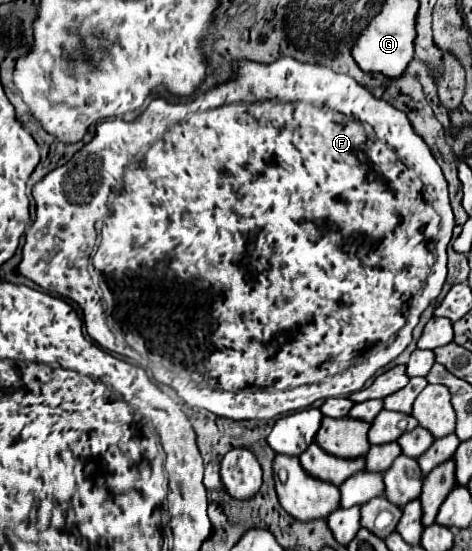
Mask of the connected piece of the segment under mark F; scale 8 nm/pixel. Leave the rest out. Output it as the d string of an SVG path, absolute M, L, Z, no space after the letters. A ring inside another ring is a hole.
M282 56L282 58L278 58L278 60L274 60L274 62L270 62L270 64L262 64L262 62L254 62L254 60L244 60L244 58L242 58L242 60L234 60L234 62L232 62L232 78L230 78L230 80L228 80L228 82L224 82L224 84L220 84L220 86L216 86L216 88L212 88L212 90L208 90L208 92L204 92L204 94L200 94L200 96L198 96L198 98L194 98L194 100L188 100L188 102L178 102L178 104L170 104L170 102L166 102L166 100L162 100L162 98L156 98L156 100L152 100L152 102L150 102L150 104L148 104L148 108L146 108L146 110L144 110L144 112L142 112L142 114L140 114L140 116L138 116L138 118L136 118L136 120L134 120L134 122L124 122L124 120L120 120L120 118L116 118L116 120L104 120L104 122L98 122L98 124L96 124L96 134L94 134L94 140L92 140L92 142L88 142L88 144L84 144L84 146L82 146L82 148L80 148L80 150L78 150L78 152L76 152L76 154L74 154L74 156L72 156L72 158L70 158L70 160L68 160L68 162L66 162L66 164L64 164L64 166L58 166L58 168L56 168L56 170L52 170L52 172L50 172L50 174L46 174L46 176L44 176L44 178L42 178L42 180L40 180L40 182L38 182L38 184L36 184L36 186L34 186L34 188L32 188L32 196L34 196L34 202L36 202L36 220L34 220L34 222L32 222L32 226L30 226L30 230L28 230L28 234L26 234L26 244L24 244L24 248L22 248L22 262L20 262L20 274L24 274L24 276L26 276L26 278L32 278L32 280L34 280L34 282L36 282L36 284L38 284L38 286L40 286L40 288L42 288L42 290L46 290L46 292L54 292L54 294L58 294L58 296L62 296L62 298L68 298L68 300L74 300L74 302L76 302L76 304L78 304L78 306L80 306L80 308L82 308L82 312L84 312L84 322L86 322L86 332L88 332L88 336L90 336L90 338L92 338L92 340L94 340L94 342L98 342L98 344L100 344L100 346L102 346L102 348L106 348L106 350L110 350L110 352L116 352L116 354L122 354L122 356L126 356L126 358L130 358L130 360L134 360L134 362L136 362L136 364L138 364L138 366L142 366L142 368L144 368L144 370L150 370L150 372L152 372L152 376L154 376L154 380L156 380L156 382L160 382L160 384L166 384L166 386L170 386L170 388L174 388L174 390L176 390L176 394L178 394L178 396L180 396L180 398L182 398L182 400L184 400L184 402L186 402L186 404L188 404L188 406L198 406L198 408L206 408L206 410L210 410L210 412L214 412L214 414L216 414L216 416L224 416L224 418L230 418L230 420L250 420L250 418L256 418L256 420L270 420L270 418L276 418L276 416L282 416L282 414L286 414L286 412L294 412L294 410L302 410L302 408L308 408L308 406L310 406L310 404L314 404L314 402L316 402L316 400L326 400L326 398L336 398L336 396L348 396L348 394L352 394L352 392L358 392L358 390L362 390L362 388L364 388L364 384L366 384L366 382L368 382L368 380L370 380L370 378L372 378L372 376L374 376L374 374L376 374L376 372L378 372L378 370L380 370L380 368L384 368L384 366L386 366L386 364L388 364L388 362L392 362L392 360L394 360L394 358L396 358L396 356L398 356L398 354L400 354L400 352L402 352L402 350L404 350L404 348L406 348L406 346L408 346L408 344L410 344L410 340L412 340L412 328L414 328L414 326L416 326L416 324L418 324L418 318L420 318L420 314L422 314L422 312L424 312L424 310L426 310L426 308L428 308L428 306L430 306L430 302L432 302L432 300L434 300L434 298L436 298L436 296L438 296L438 294L440 294L440 290L442 290L442 286L444 286L444 280L446 280L446 246L448 246L448 242L450 242L450 238L452 238L452 228L454 228L454 214L452 214L452 206L450 206L450 198L448 198L448 182L446 182L446 178L444 178L444 174L442 174L442 168L440 168L440 166L438 166L438 162L436 162L436 158L434 158L434 156L432 156L432 152L430 152L430 148L428 148L428 146L426 146L426 142L424 142L424 140L422 140L422 138L420 138L420 136L418 136L418 134L416 134L416 132L414 132L414 130L412 130L412 126L410 126L410 122L408 122L408 118L406 118L406 114L404 114L404 112L400 112L400 110L396 110L396 108L394 108L394 106L392 106L392 104L388 104L388 102L386 102L386 100L380 100L380 98L374 98L374 96L372 96L372 94L370 94L370 92L368 92L368 90L366 90L366 88L364 88L364 86L360 86L360 84L358 84L358 82L356 82L356 80L354 80L354 78L350 78L350 76L348 76L348 74L338 74L338 72L332 72L332 70L330 70L330 68L324 68L324 66L320 66L320 64L304 64L304 62L300 62L300 60L294 60L294 58L290 58L290 56ZM112 185L122 185L122 186L120 186L120 190L118 190L118 186L114 186L114 198L112 198L112 204L110 204L110 216L108 216L108 218L106 218L106 200L108 200L108 196L110 196L110 188L112 188ZM102 218L106 218L106 220L104 220L104 226L102 226L102 242L100 242L100 246L98 246L98 252L96 252L96 254L94 254L94 266L96 266L96 268L98 268L98 270L100 270L100 272L102 272L102 276L104 276L104 280L106 280L106 284L108 284L108 288L110 288L110 292L112 292L112 312L110 312L110 314L108 314L108 324L106 324L106 314L104 314L104 306L102 306L102 302L101 302L101 297L100 297L100 295L99 295L99 294L98 294L98 290L96 290L96 286L94 286L94 284L92 284L92 278L90 278L90 274L88 274L88 260L90 260L90 256L92 256L92 252L94 252L94 242L96 242L96 230L94 230L94 224L96 224L96 220L102 220Z

